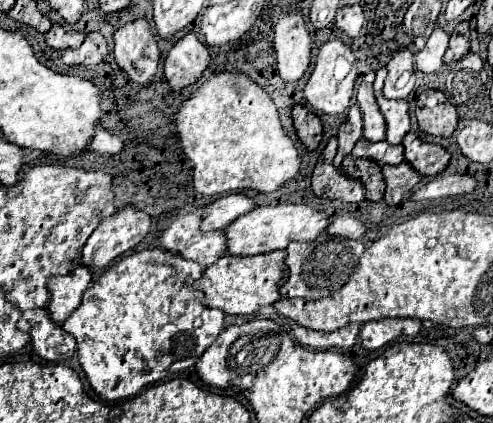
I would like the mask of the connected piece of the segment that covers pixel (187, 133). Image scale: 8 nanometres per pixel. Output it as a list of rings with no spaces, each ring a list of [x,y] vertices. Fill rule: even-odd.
[[[216,73],[176,113],[186,157],[194,163],[194,189],[206,197],[240,189],[272,193],[300,171],[294,141],[286,135],[270,95],[242,73]]]

